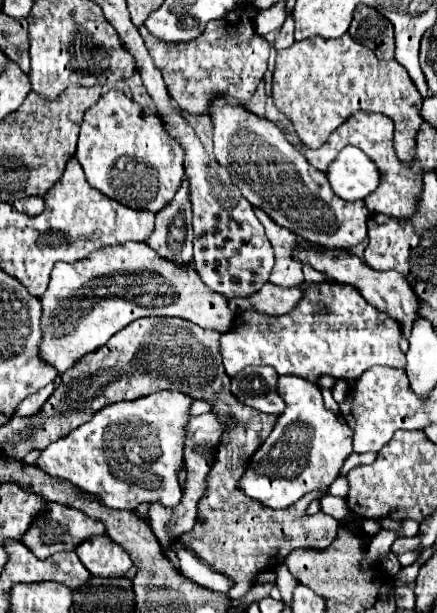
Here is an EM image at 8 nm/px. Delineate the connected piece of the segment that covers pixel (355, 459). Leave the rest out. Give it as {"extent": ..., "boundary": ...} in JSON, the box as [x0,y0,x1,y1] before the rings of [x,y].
{"extent":[339,452,377,477],"boundary":[[[353,452],[345,461],[343,467],[340,470],[339,477],[346,476],[347,473],[357,465],[369,465],[376,459],[377,453],[368,452],[364,454],[357,454]]]}

